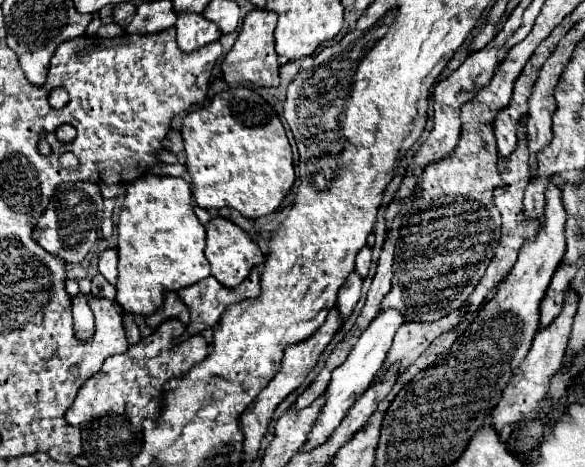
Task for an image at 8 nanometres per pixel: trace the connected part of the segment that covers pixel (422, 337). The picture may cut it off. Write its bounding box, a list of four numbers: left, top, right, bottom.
[383,305,467,373]

